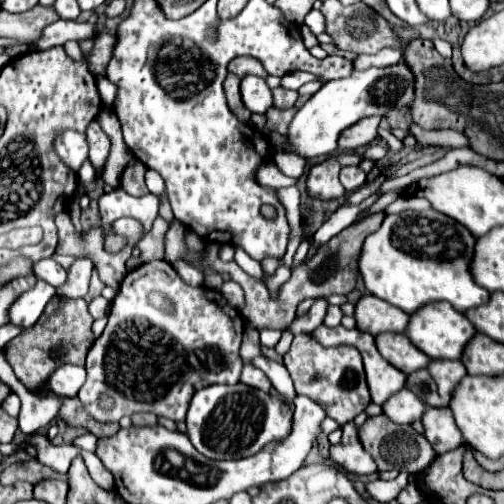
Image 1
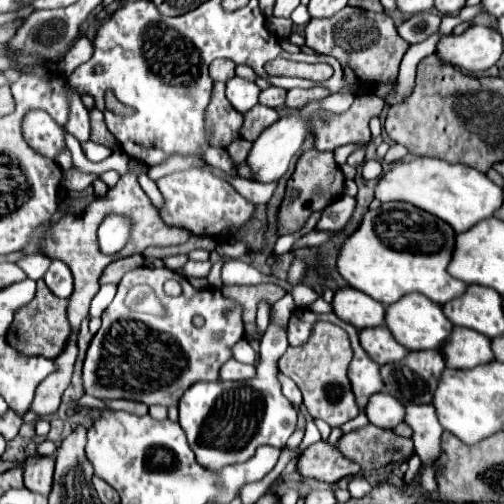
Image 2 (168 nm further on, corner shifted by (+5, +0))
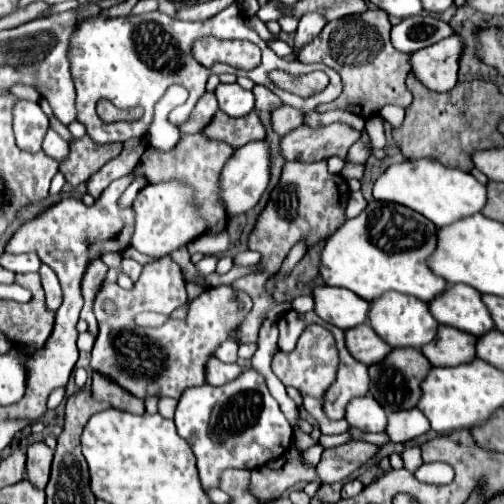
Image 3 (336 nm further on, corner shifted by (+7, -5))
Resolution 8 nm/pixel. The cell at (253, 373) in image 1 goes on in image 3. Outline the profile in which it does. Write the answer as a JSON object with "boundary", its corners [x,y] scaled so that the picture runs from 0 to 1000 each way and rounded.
{"boundary":[[[421,710],[421,718],[413,718],[413,742],[409,742],[409,758],[421,766],[444,766],[448,758],[460,758],[476,746],[480,730],[472,722],[444,722],[433,710]]]}

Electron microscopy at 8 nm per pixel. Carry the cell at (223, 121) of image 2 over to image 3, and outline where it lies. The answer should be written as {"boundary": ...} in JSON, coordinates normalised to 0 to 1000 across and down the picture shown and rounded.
{"boundary":[[[409,183],[401,194],[397,194],[397,206],[389,206],[385,222],[379,224],[377,234],[361,246],[355,256],[365,266],[397,264],[429,230],[433,222],[433,198],[429,198],[429,187],[421,183]]]}

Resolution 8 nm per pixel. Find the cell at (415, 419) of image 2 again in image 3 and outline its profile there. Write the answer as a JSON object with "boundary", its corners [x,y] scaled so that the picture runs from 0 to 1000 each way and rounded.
{"boundary":[[[829,810],[778,817],[770,825],[766,861],[774,865],[778,877],[810,877],[845,857],[853,857],[853,837]]]}

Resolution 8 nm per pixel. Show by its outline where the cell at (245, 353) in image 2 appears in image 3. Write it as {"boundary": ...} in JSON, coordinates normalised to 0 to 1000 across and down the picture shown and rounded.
{"boundary":[[[444,679],[429,702],[429,710],[437,710],[440,718],[468,718],[472,714],[472,683],[468,679]]]}

